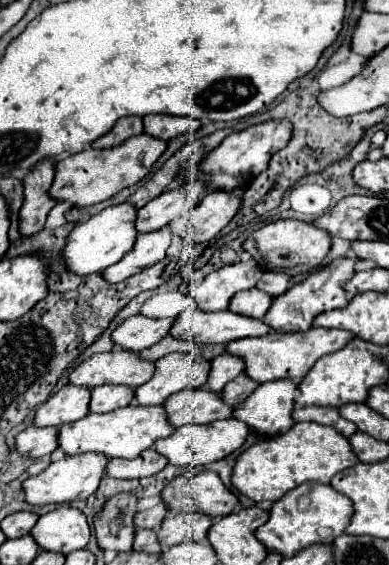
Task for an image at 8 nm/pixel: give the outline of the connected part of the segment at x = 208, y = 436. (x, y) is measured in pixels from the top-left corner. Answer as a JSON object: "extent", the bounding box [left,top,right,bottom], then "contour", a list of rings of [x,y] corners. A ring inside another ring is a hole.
{"extent":[154,419,248,467],"contour":[[[222,419],[222,421],[214,421],[214,423],[206,423],[206,425],[184,425],[174,429],[174,433],[166,439],[158,439],[158,443],[154,445],[154,449],[168,459],[170,465],[180,465],[180,467],[202,467],[214,461],[220,461],[224,457],[228,457],[230,453],[234,453],[248,435],[248,427],[242,421],[236,419]]]}

